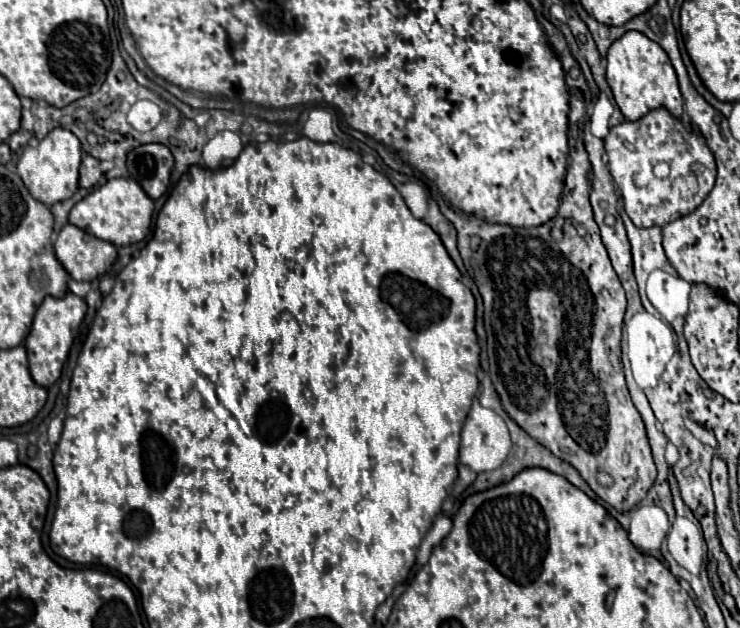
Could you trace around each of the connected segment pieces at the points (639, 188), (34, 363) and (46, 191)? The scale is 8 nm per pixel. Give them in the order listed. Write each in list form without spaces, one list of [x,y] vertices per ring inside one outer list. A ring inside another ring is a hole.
[[[663,107],[649,111],[637,121],[625,119],[611,127],[605,137],[605,151],[609,157],[609,171],[621,191],[625,211],[637,227],[663,227],[683,215],[689,215],[703,203],[715,185],[717,165],[707,139],[695,127],[689,131],[681,119],[673,117]],[[659,161],[667,163],[671,169],[665,179],[659,179],[653,173],[653,167]]]
[[[67,291],[63,297],[47,297],[41,303],[41,307],[37,309],[29,335],[23,341],[23,345],[27,349],[27,357],[29,357],[29,371],[37,385],[51,387],[59,379],[63,363],[65,363],[71,343],[73,343],[73,337],[77,335],[79,325],[85,317],[85,311],[87,311],[85,299],[73,295],[71,291]]]
[[[53,129],[45,139],[37,141],[35,145],[27,145],[23,155],[17,161],[17,173],[23,179],[27,191],[47,207],[53,203],[69,199],[79,187],[79,165],[81,165],[83,149],[81,141],[67,129]]]

